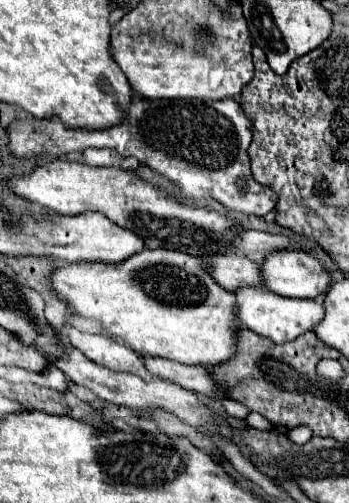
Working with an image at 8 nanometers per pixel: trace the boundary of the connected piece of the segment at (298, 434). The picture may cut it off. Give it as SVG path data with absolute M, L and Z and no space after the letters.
M307 427L291 429L291 431L287 431L285 435L287 435L287 439L291 439L291 441L295 441L295 443L299 443L299 445L303 445L303 443L307 443L307 441L311 439L311 431L309 431Z

